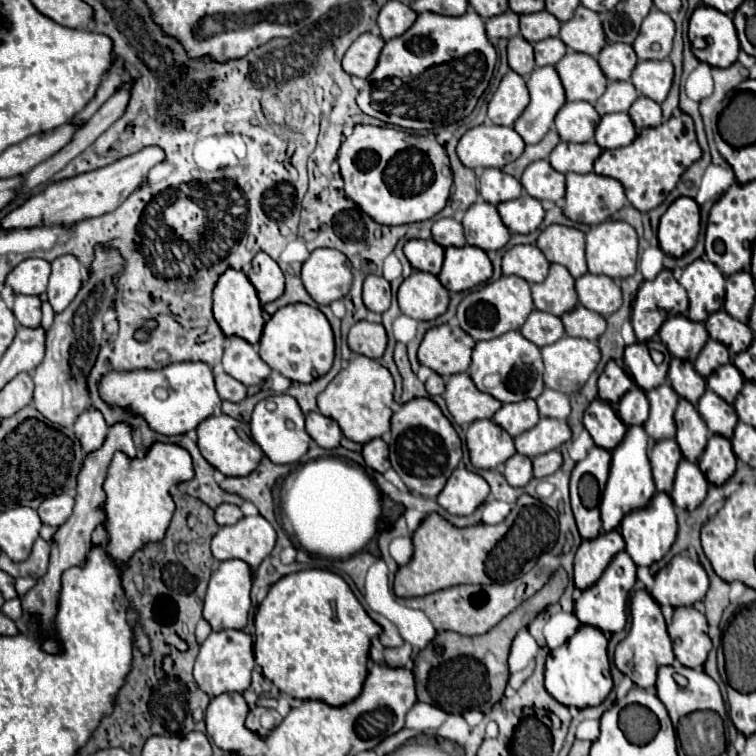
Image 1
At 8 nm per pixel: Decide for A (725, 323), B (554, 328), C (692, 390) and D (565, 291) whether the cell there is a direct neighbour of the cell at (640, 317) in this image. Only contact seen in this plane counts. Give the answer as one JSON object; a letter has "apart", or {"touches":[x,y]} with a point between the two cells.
{"A":"apart","B":"apart","C":"apart","D":"apart"}

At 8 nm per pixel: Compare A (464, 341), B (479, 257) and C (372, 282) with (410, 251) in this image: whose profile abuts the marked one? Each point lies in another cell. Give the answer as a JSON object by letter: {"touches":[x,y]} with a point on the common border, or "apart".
{"A":"apart","B":{"touches":[442,261]},"C":"apart"}

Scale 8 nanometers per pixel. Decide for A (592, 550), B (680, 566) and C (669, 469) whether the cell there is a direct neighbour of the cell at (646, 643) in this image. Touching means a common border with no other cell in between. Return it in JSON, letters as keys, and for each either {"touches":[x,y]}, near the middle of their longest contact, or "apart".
{"A":"apart","B":{"touches":[653,599]},"C":"apart"}

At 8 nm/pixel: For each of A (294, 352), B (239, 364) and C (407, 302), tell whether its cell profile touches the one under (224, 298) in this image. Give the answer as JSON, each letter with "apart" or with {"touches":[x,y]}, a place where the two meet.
{"A":{"touches":[261,334]},"B":{"touches":[243,340]},"C":"apart"}

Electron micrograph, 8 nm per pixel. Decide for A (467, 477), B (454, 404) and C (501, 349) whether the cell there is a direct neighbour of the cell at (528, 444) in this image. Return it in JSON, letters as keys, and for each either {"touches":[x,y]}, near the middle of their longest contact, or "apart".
{"A":"apart","B":"apart","C":"apart"}

